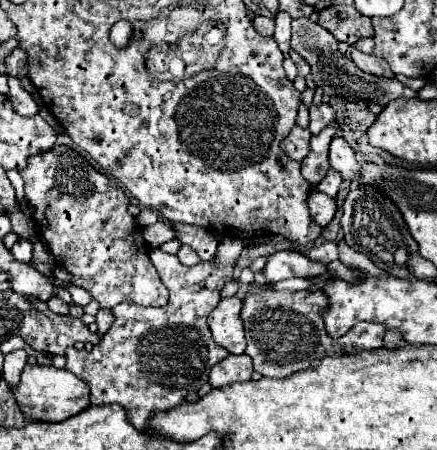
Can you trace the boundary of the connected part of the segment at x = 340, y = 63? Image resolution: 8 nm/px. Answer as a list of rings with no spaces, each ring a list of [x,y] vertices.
[[[294,19],[292,21],[292,47],[296,49],[298,55],[302,55],[310,67],[312,67],[312,75],[316,77],[316,85],[324,87],[324,95],[328,97],[340,97],[340,99],[352,99],[352,101],[366,101],[366,103],[378,103],[378,105],[386,105],[394,99],[406,97],[418,97],[416,91],[404,87],[400,81],[396,79],[384,79],[384,77],[370,77],[368,73],[362,73],[360,69],[356,69],[356,65],[346,59],[346,55],[342,55],[338,51],[338,41],[334,41],[332,33],[326,33],[326,29],[322,29],[316,21],[312,19]]]

